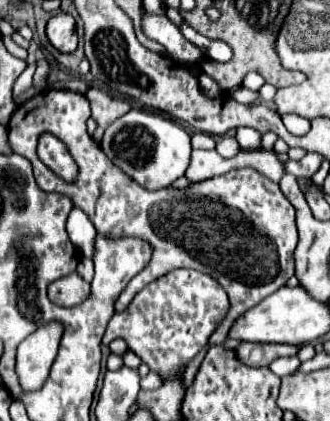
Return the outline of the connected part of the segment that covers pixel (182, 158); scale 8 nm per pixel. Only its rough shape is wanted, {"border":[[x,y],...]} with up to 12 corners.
{"border":[[131,109],[101,141],[141,187],[171,187],[191,137],[169,117]]}

